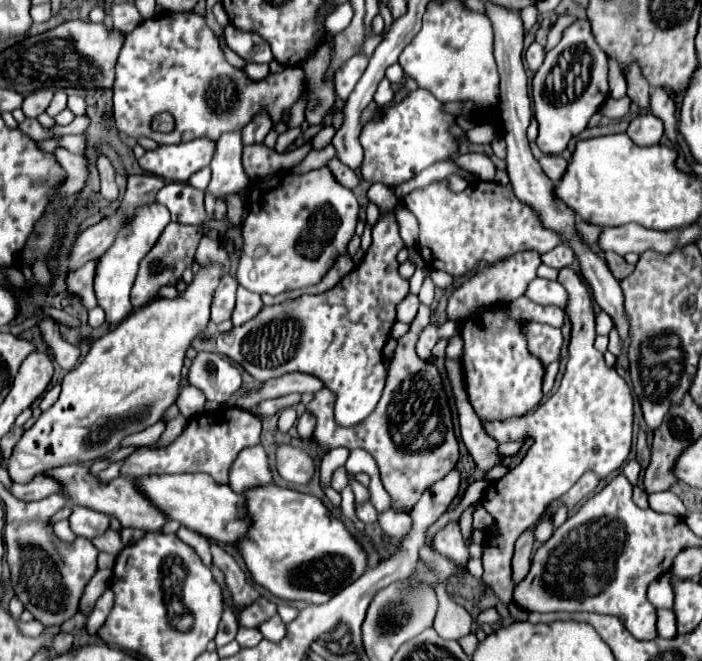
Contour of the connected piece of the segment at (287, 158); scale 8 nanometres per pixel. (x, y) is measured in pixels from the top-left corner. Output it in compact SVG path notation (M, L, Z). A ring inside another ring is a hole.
M311 142L303 144L301 148L295 148L291 152L279 154L271 148L267 148L265 144L253 144L253 146L245 146L243 150L243 168L247 172L247 176L251 176L251 180L261 180L263 176L271 176L275 172L283 172L283 170L291 170L297 162L301 162L311 150Z

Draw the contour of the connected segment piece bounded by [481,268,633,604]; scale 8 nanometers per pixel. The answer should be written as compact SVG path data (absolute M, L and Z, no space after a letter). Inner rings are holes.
M573 268L559 270L559 282L569 292L567 316L571 318L573 332L569 342L569 362L559 390L537 410L527 416L511 418L505 422L483 422L485 430L499 442L519 440L523 436L533 438L533 446L519 466L507 472L497 484L491 484L481 500L481 506L495 518L501 528L501 536L483 543L482 565L485 584L509 604L513 600L511 558L515 540L527 528L535 526L545 506L561 498L583 472L595 472L607 476L617 472L629 456L631 432L633 432L633 398L625 380L605 364L603 354L595 350L595 310L591 292L585 280Z

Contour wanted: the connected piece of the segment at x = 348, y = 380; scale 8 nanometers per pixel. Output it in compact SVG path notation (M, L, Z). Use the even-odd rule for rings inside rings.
M383 214L373 226L373 244L367 250L365 258L335 288L315 296L303 294L301 298L285 300L277 306L265 306L247 324L233 328L227 334L221 334L217 338L217 352L243 366L257 382L267 382L289 372L305 372L317 376L325 384L325 388L335 394L335 422L345 428L359 424L375 410L381 398L385 386L385 368L381 352L389 338L391 326L395 324L395 308L399 300L403 300L409 292L407 280L403 280L397 272L399 264L395 256L401 248L403 240L399 236L395 214Z

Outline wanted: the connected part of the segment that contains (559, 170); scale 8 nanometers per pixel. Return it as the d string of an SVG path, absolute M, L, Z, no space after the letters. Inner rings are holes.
M553 154L541 156L539 164L541 164L543 172L547 174L547 178L551 178L551 180L555 180L555 182L561 180L561 176L563 176L563 172L565 172L565 168L567 168L567 160L561 158L561 156L553 156Z

